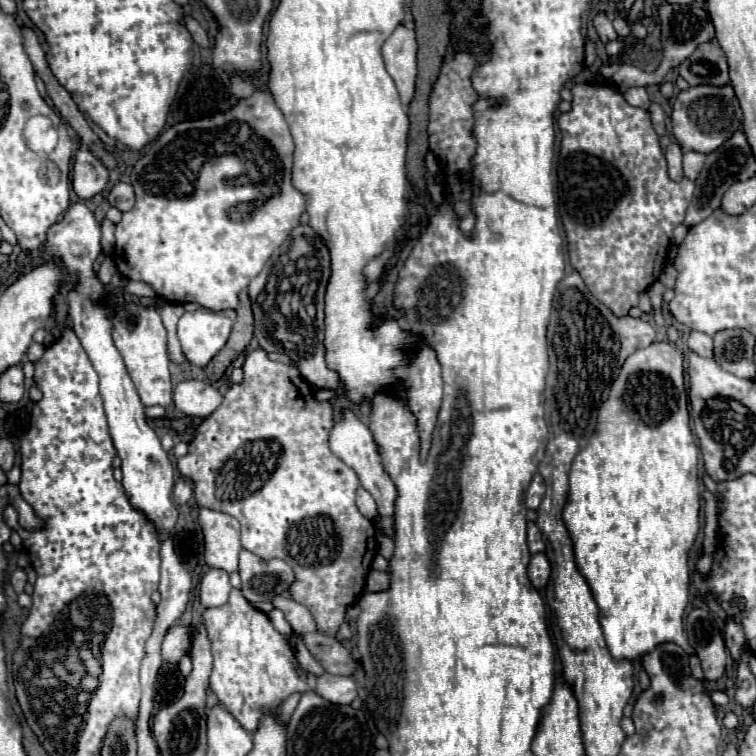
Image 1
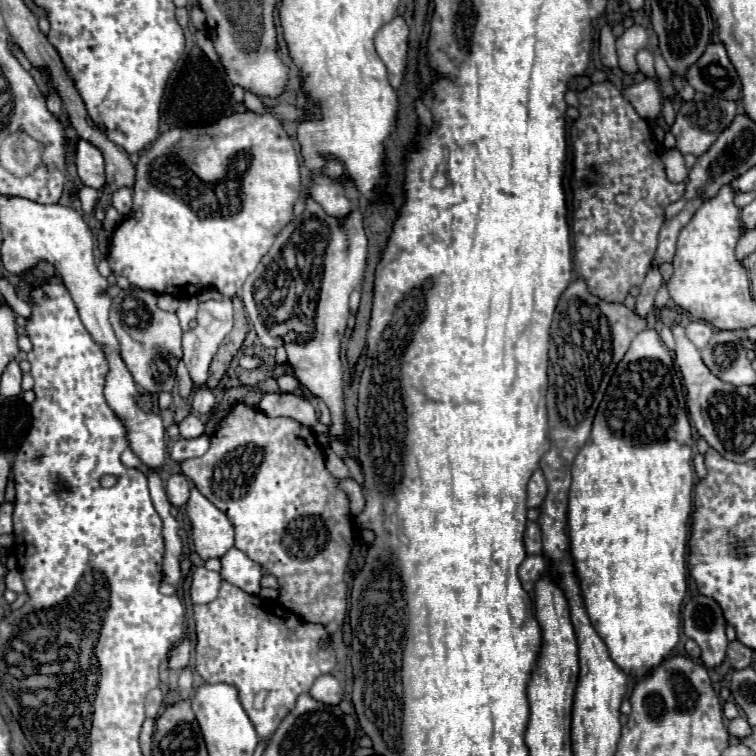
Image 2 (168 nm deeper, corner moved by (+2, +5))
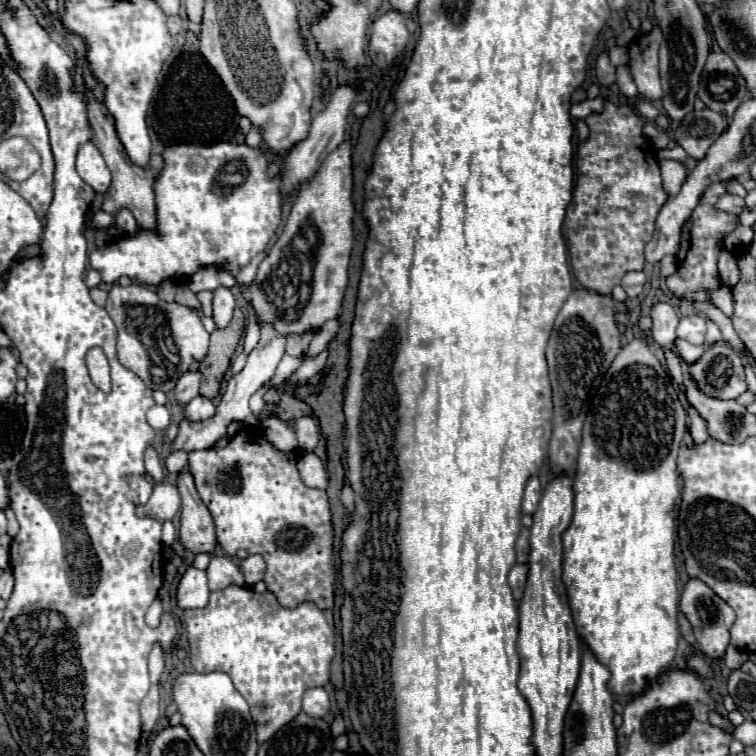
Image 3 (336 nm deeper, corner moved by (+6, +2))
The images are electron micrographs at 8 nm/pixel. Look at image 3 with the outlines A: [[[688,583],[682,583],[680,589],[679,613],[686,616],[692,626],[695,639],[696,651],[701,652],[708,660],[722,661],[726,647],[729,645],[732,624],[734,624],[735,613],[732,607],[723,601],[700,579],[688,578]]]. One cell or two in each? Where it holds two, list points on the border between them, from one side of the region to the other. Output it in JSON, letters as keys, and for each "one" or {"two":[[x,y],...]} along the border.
{"A":"one"}

